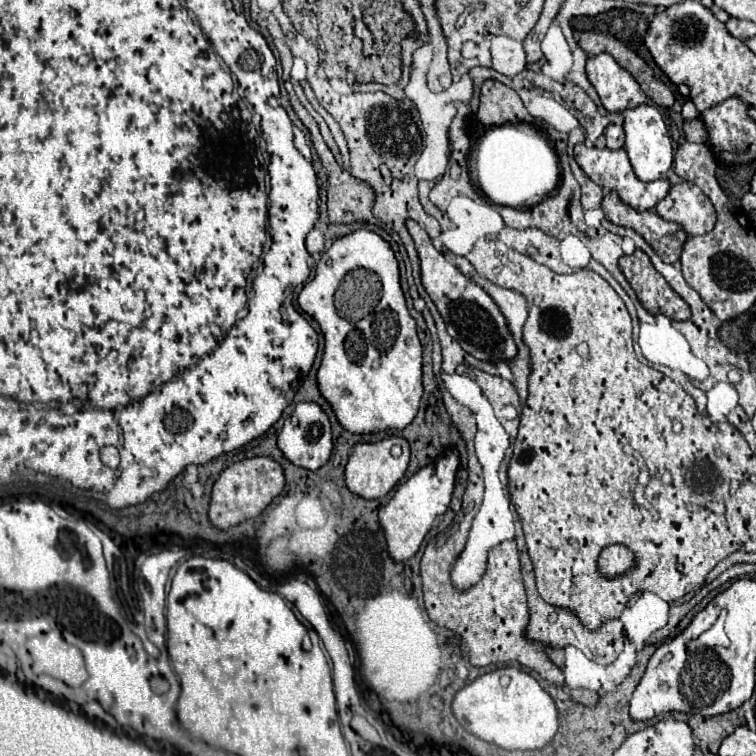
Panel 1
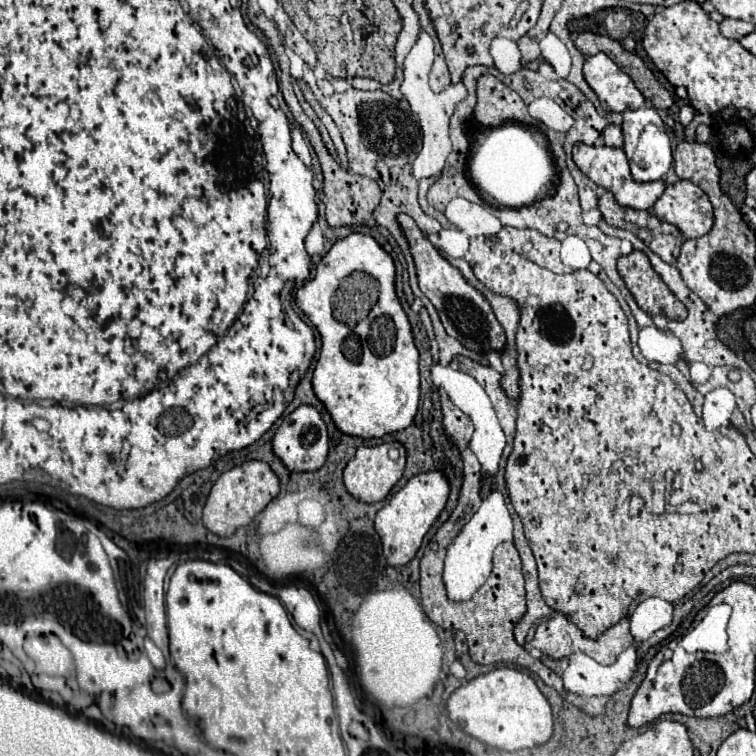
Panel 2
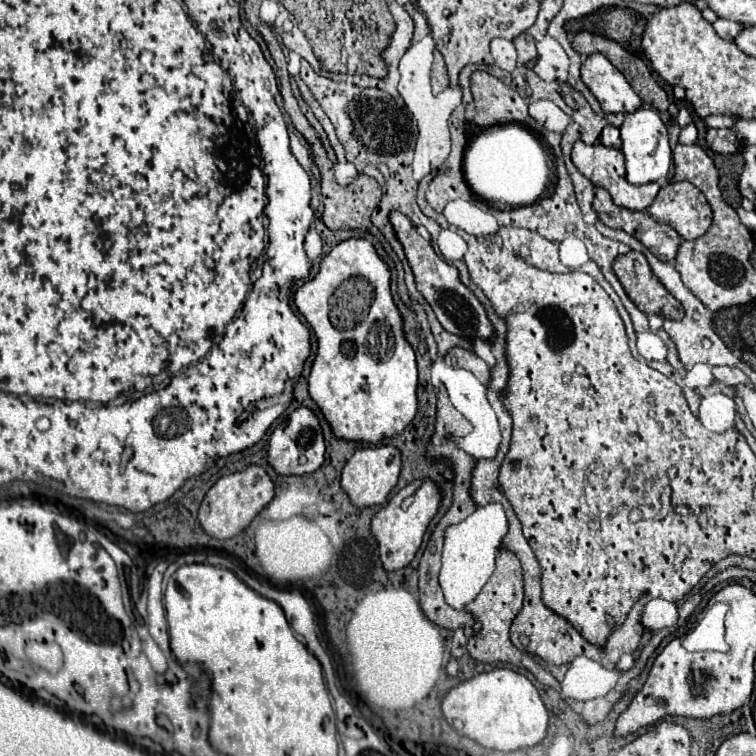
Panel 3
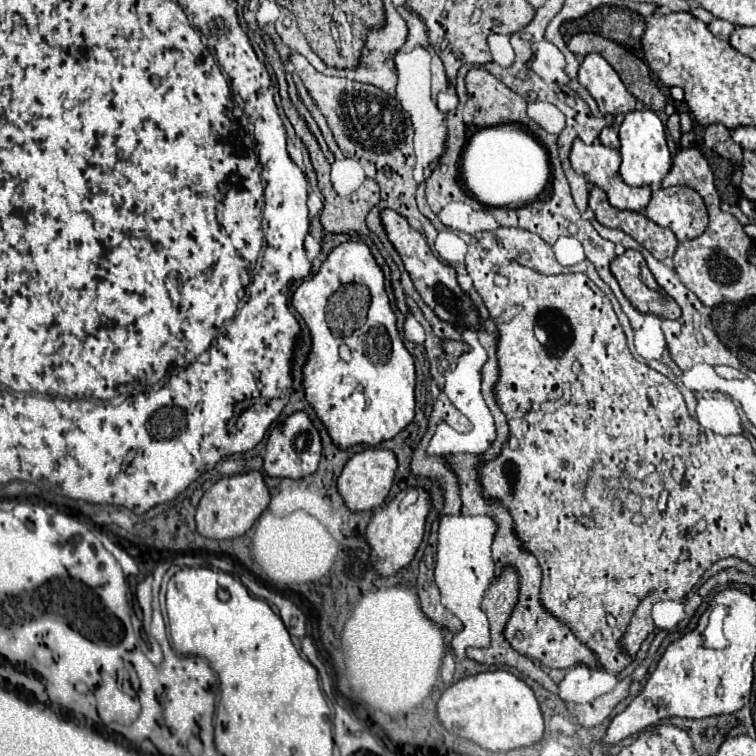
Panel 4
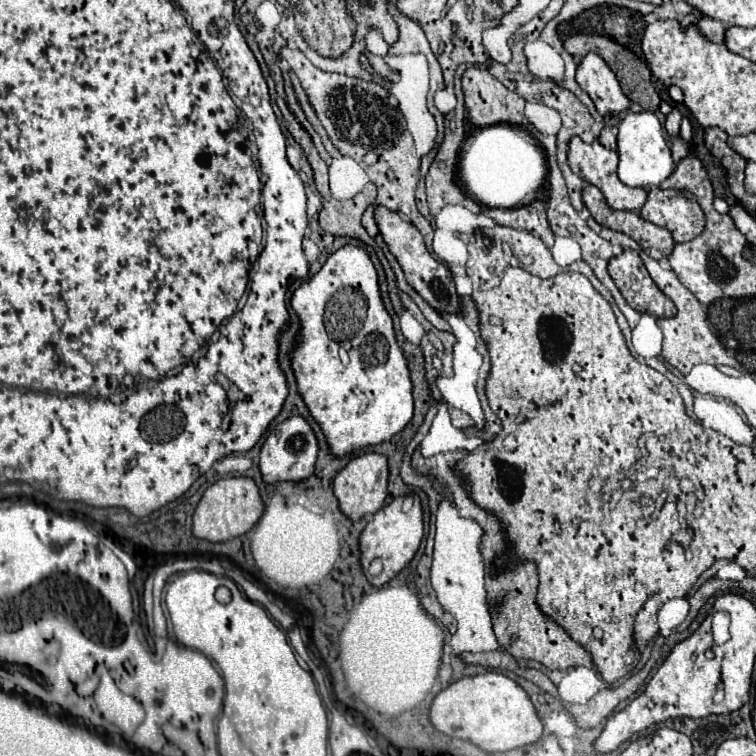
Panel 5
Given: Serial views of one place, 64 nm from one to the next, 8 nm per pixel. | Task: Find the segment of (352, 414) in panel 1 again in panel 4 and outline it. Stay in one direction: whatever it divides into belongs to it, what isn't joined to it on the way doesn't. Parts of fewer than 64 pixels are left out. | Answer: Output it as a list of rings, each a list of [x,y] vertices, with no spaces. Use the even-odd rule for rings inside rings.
[[[364,242],[336,246],[320,272],[296,288],[292,306],[312,334],[312,352],[304,366],[304,392],[334,444],[340,448],[354,444],[374,446],[404,430],[414,418],[416,404],[414,358],[396,330],[396,314],[386,294],[384,272],[376,264],[372,250]],[[348,284],[354,284],[354,292],[342,292]],[[334,292],[338,292],[338,320],[330,330],[326,306]],[[342,344],[352,350],[350,362],[344,362],[338,354]]]

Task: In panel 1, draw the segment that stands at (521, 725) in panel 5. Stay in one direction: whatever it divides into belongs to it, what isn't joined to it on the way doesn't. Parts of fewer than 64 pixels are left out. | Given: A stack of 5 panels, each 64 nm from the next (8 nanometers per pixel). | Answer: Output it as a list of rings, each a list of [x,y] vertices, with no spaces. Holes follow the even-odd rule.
[[[500,668],[500,670],[488,672],[480,678],[476,678],[472,684],[464,686],[454,696],[452,710],[460,722],[464,722],[464,718],[466,718],[466,728],[472,734],[476,734],[478,738],[492,742],[504,750],[538,750],[538,748],[544,748],[558,732],[558,708],[556,708],[554,698],[538,684],[538,680],[534,676],[530,676],[528,672],[524,672],[520,668]],[[502,674],[508,674],[512,678],[508,686],[500,684]]]

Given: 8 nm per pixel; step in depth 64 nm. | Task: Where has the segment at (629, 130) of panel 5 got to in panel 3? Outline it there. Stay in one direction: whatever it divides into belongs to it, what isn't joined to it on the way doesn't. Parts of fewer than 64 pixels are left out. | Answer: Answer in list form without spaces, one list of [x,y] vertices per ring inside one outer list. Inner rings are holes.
[[[638,108],[636,112],[624,114],[624,124],[620,126],[622,152],[626,158],[626,180],[630,184],[660,182],[666,178],[672,166],[672,150],[668,144],[668,132],[654,108]]]

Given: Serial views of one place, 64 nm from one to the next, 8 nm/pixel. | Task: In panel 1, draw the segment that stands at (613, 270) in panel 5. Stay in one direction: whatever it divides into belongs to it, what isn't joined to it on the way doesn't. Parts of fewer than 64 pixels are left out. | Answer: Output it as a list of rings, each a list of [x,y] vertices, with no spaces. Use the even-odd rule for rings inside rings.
[[[636,250],[632,256],[622,256],[620,270],[650,314],[666,314],[672,320],[688,320],[688,304],[672,292],[670,284],[654,270],[650,258],[642,250]]]

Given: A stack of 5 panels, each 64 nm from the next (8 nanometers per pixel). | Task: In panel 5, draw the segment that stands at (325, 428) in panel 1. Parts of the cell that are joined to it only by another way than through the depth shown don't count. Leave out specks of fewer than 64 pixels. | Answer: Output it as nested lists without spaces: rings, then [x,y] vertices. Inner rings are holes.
[[[290,416],[268,434],[262,446],[262,452],[260,452],[262,478],[264,482],[270,482],[270,484],[282,482],[282,480],[288,480],[288,482],[304,480],[314,472],[316,456],[318,456],[318,440],[314,436],[314,430],[302,416]]]

